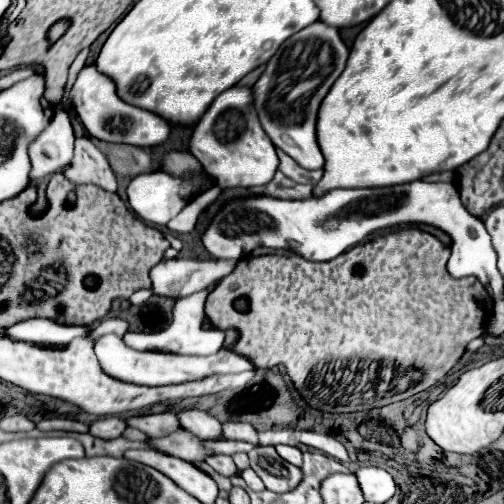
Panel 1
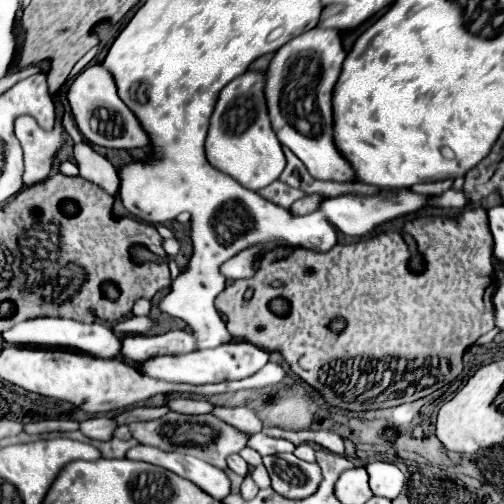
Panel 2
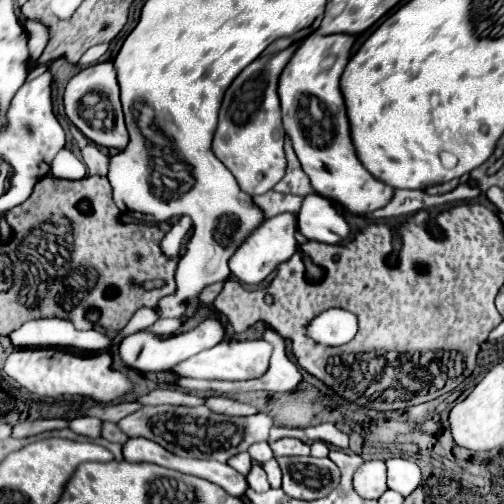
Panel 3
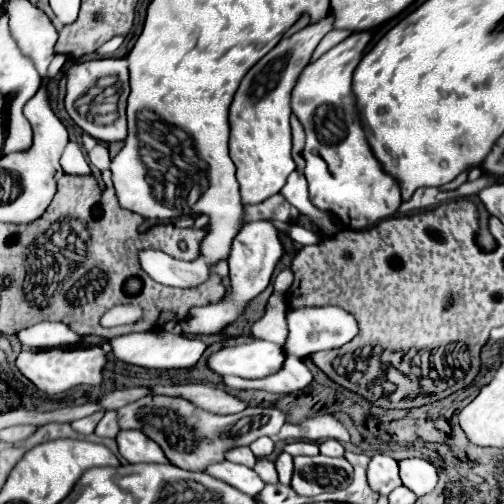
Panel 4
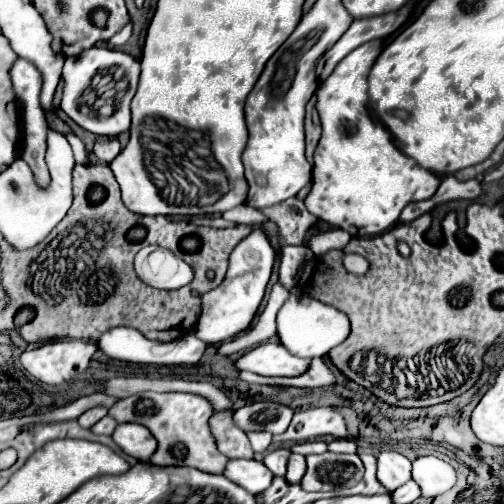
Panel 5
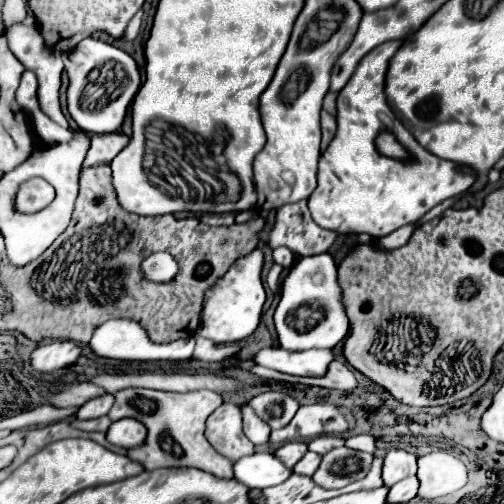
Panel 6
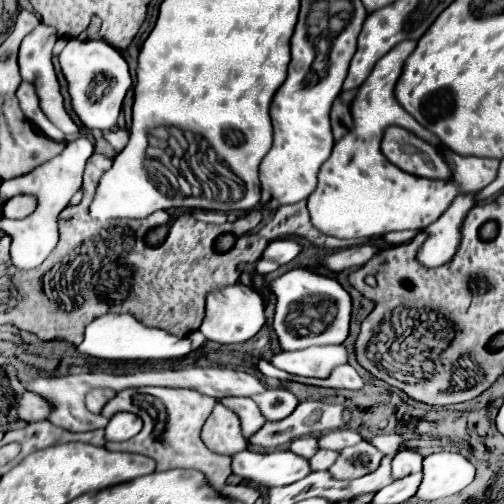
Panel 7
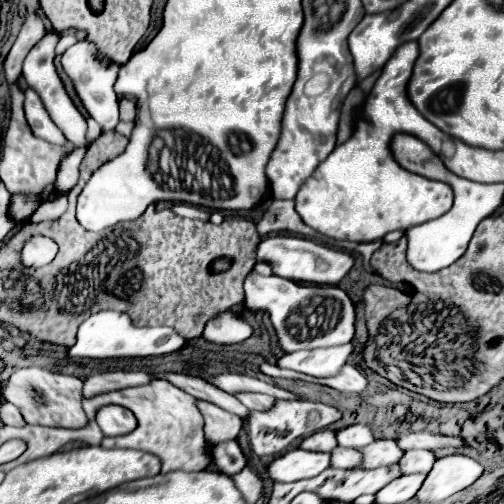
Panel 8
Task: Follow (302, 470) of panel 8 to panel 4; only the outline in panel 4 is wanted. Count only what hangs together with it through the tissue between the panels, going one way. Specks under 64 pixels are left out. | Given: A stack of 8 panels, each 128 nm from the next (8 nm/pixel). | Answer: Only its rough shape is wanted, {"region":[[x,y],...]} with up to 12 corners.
{"region":[[220,462],[208,474],[248,496],[266,484],[248,466]]}

